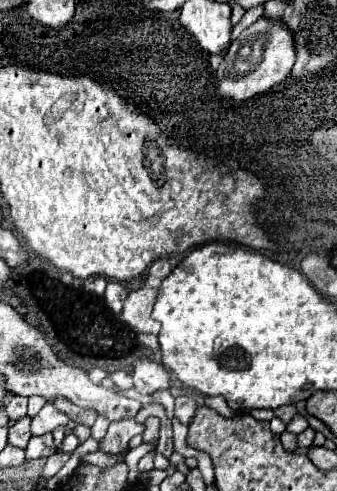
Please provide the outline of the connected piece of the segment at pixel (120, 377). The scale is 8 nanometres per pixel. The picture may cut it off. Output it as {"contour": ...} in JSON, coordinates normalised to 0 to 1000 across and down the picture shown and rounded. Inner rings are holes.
{"contour":[[[374,754],[332,758],[326,770],[332,770],[332,778],[338,778],[350,790],[392,790],[392,762],[374,758]]]}

